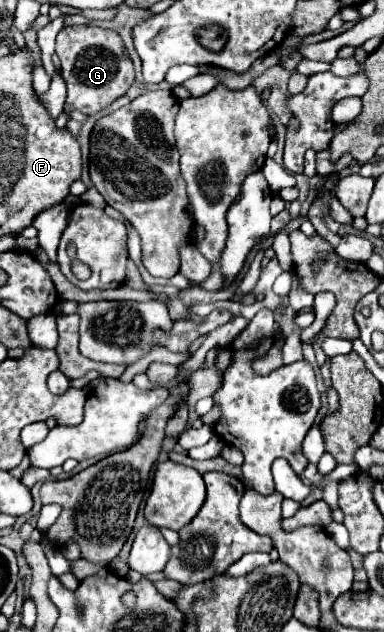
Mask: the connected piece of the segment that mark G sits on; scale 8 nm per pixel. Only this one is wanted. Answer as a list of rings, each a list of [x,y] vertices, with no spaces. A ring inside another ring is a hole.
[[[96,25],[64,27],[56,37],[56,55],[60,57],[60,73],[68,87],[64,111],[76,109],[84,115],[94,115],[126,95],[134,83],[132,59],[126,55],[122,37],[112,29],[102,29]]]

